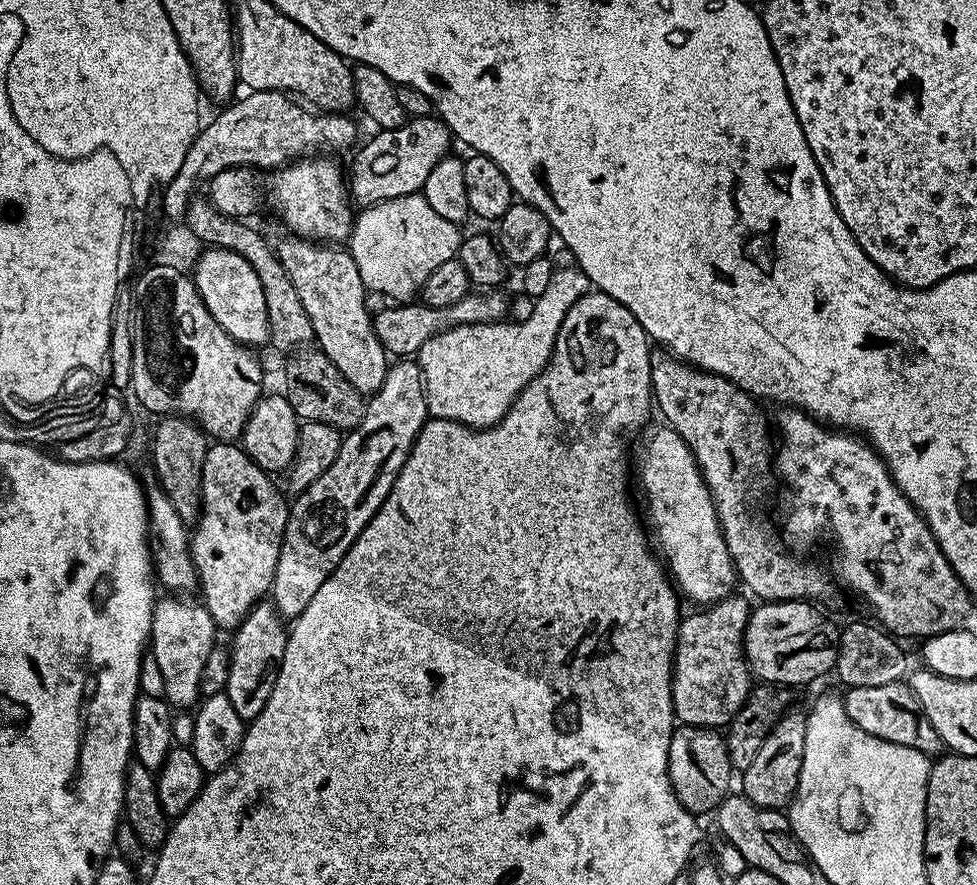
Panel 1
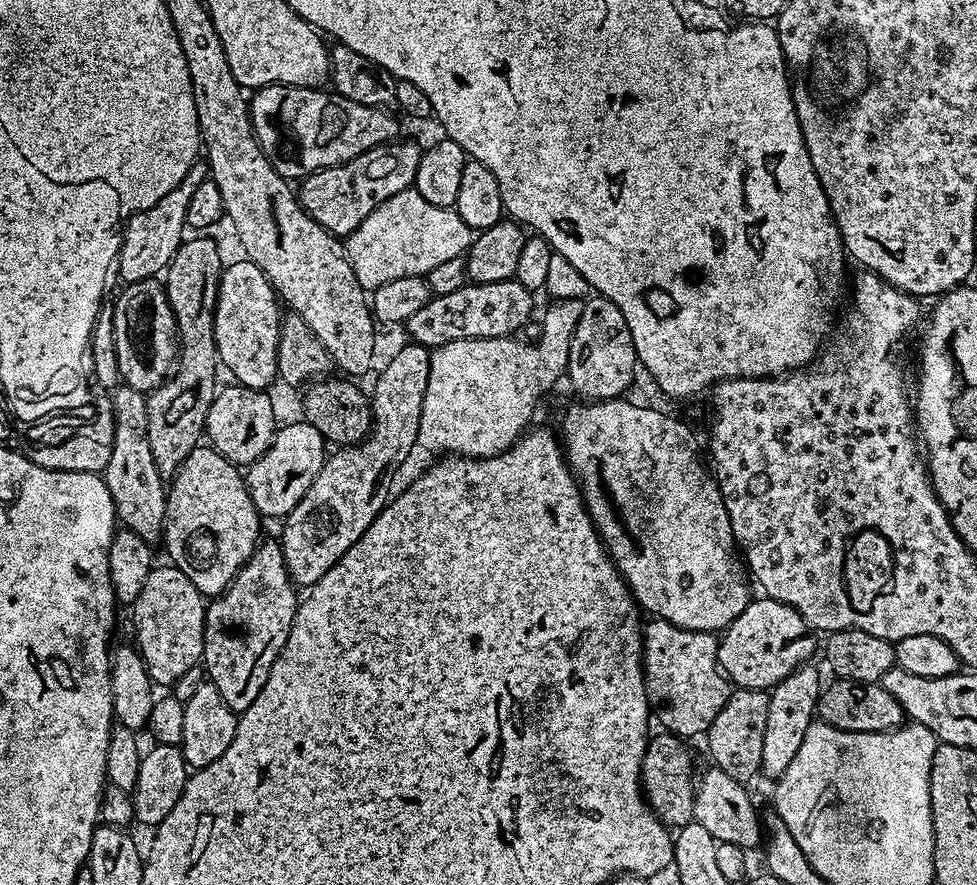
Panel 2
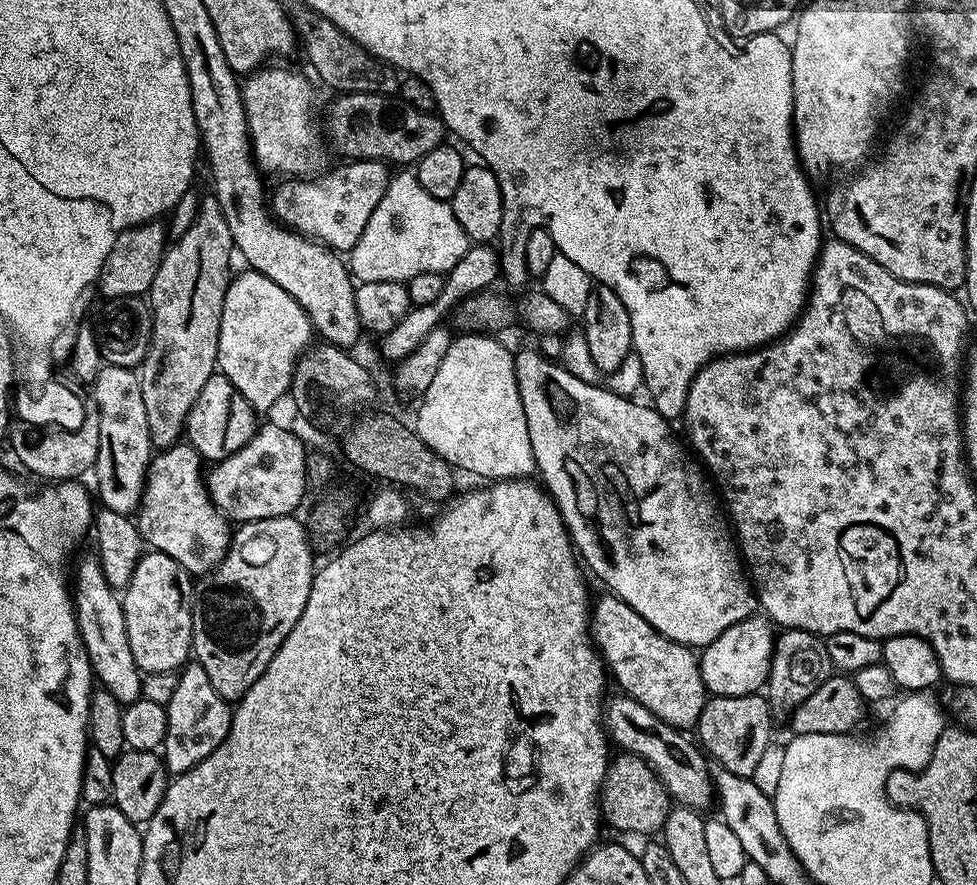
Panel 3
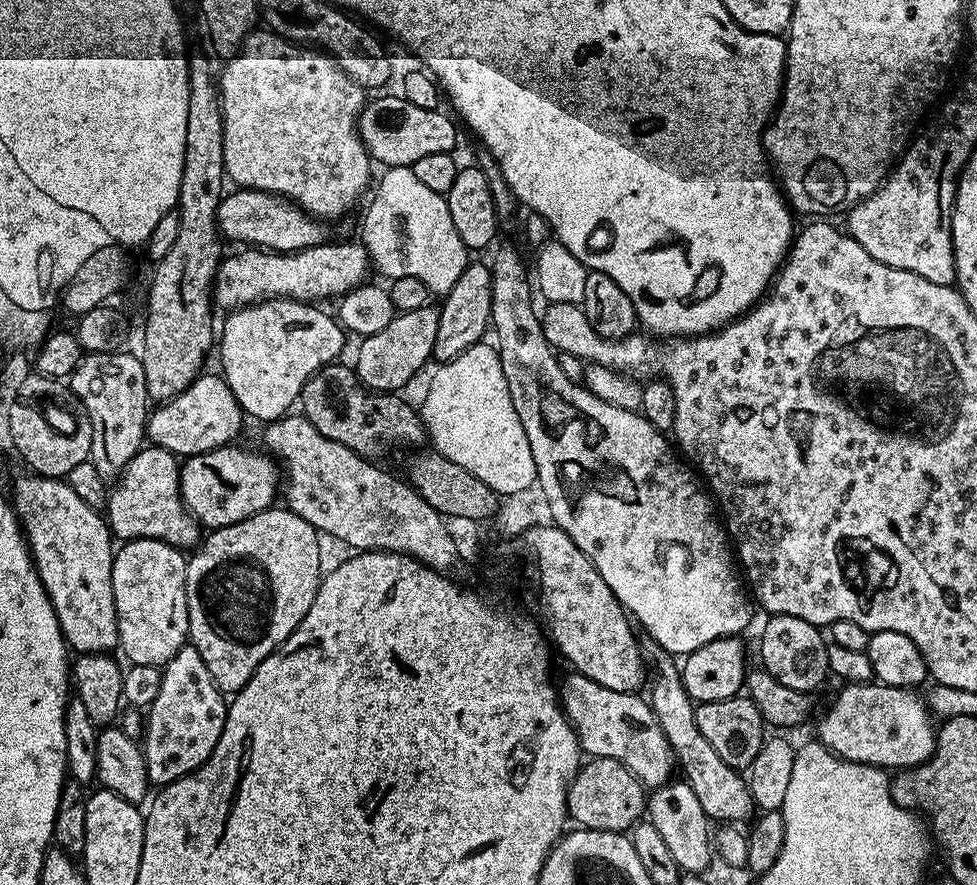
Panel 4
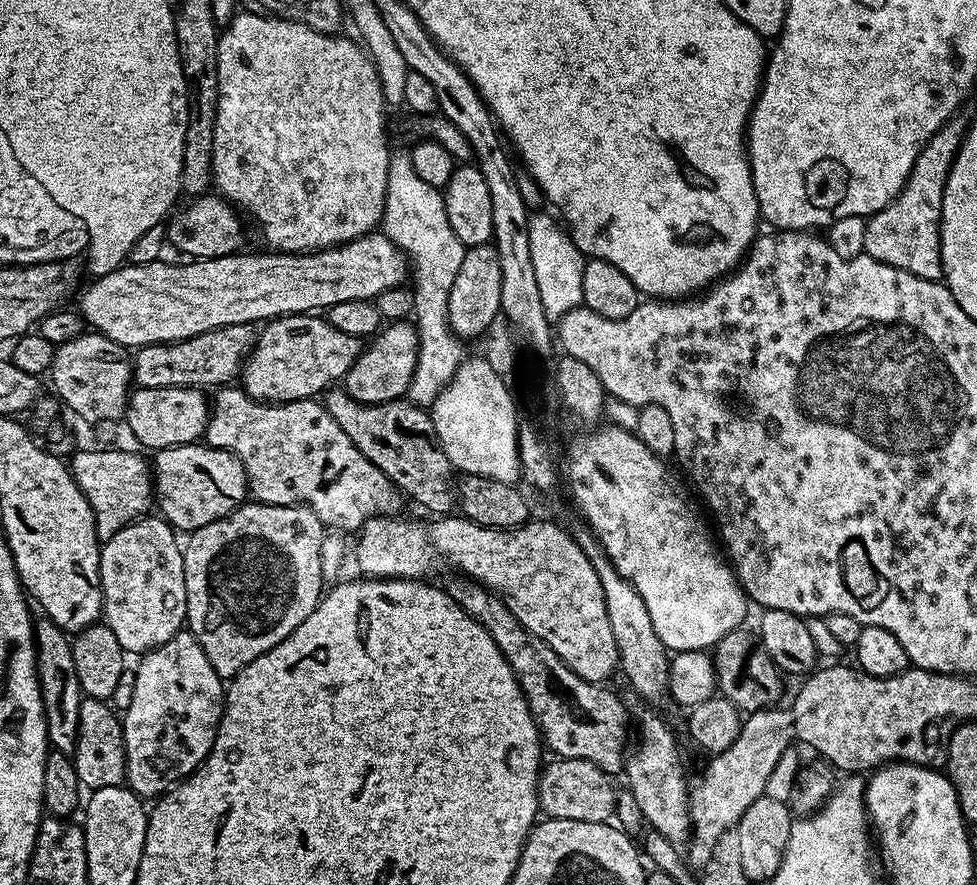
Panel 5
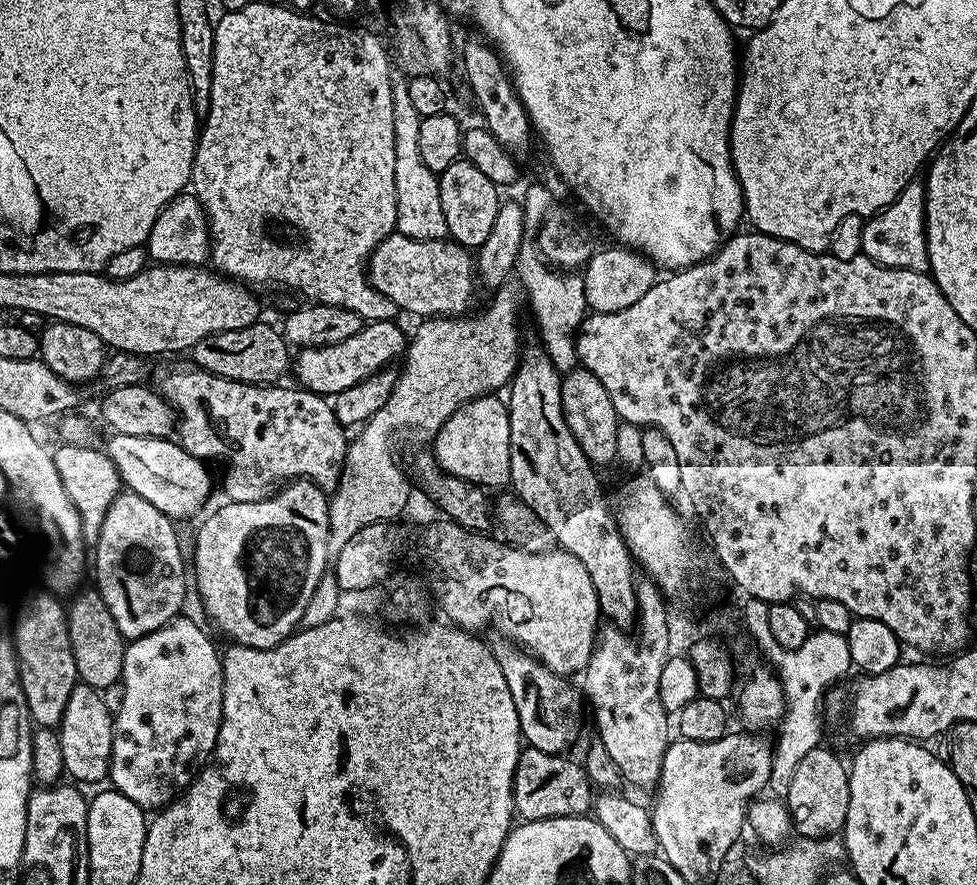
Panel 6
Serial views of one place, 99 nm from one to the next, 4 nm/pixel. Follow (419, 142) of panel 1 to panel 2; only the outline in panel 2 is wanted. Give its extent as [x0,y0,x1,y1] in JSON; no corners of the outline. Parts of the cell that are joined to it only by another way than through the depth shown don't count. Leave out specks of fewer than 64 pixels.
[298,138,421,238]

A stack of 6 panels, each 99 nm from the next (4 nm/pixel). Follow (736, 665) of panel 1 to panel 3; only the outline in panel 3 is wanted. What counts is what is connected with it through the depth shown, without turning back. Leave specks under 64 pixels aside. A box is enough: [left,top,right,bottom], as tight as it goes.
[590,594,710,729]

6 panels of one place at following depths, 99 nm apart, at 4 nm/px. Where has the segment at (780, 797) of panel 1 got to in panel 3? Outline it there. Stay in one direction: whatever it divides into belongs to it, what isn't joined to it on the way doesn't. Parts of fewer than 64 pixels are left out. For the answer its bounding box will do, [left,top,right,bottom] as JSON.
[766,628,833,713]

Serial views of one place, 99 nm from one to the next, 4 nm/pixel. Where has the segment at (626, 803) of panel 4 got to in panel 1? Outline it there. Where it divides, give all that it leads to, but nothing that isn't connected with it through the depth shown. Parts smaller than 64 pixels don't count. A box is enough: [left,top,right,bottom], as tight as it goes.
[668,724,734,817]

